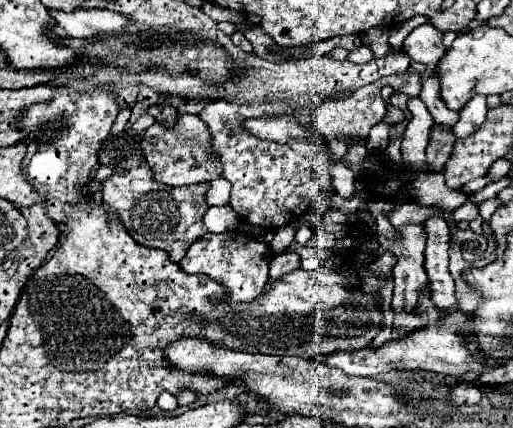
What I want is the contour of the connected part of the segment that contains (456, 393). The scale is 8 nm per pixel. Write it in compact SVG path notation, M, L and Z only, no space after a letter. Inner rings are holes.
M459 383L457 387L451 389L451 403L453 405L477 405L483 397L483 391L473 387L471 383Z

